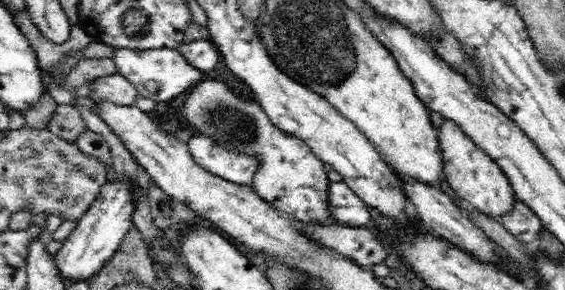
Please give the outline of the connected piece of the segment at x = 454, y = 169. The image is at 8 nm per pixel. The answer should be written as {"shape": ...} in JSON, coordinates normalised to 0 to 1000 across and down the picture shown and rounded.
{"shape":[[[786,407],[786,421],[775,445],[775,490],[779,490],[782,524],[782,590],[788,617],[819,700],[876,759],[885,759],[888,741],[906,728],[913,679],[892,586],[865,541],[855,510],[841,497],[835,476],[804,424],[804,414]]]}

